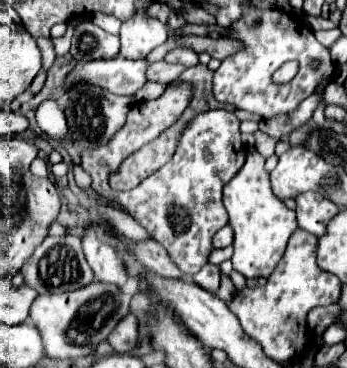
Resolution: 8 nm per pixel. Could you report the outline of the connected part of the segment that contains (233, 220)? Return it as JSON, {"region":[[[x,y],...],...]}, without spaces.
{"region":[[[247,148],[247,158],[243,170],[223,186],[223,204],[229,212],[229,224],[235,232],[235,254],[233,268],[245,278],[259,278],[271,274],[271,264],[277,264],[277,258],[283,256],[289,236],[297,230],[295,212],[289,210],[271,190],[271,180],[265,170],[265,158],[255,150]]]}

